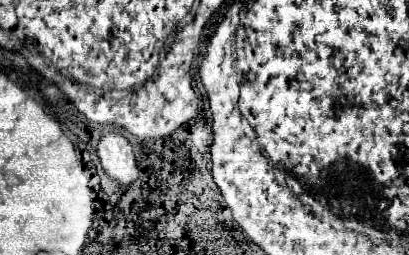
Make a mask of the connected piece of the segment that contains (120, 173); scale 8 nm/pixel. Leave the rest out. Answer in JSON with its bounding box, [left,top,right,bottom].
[97,132,139,188]

